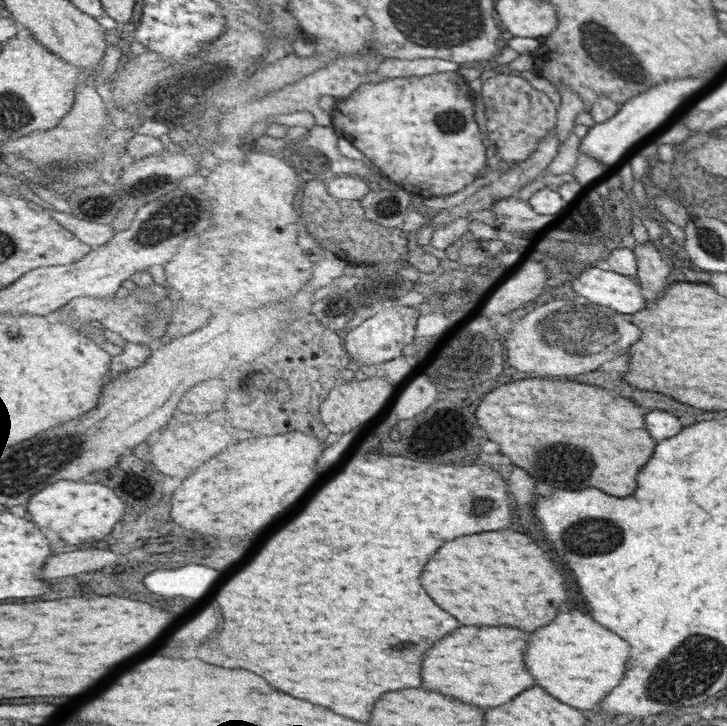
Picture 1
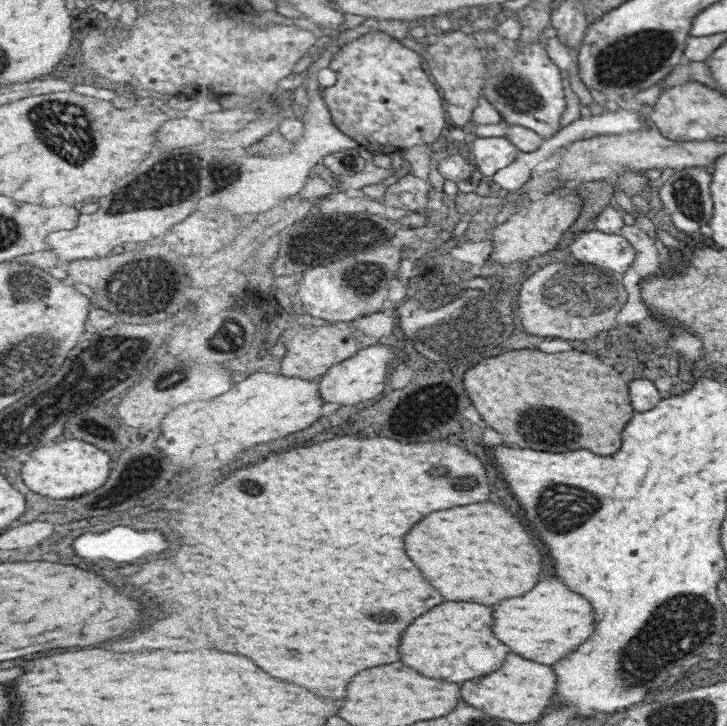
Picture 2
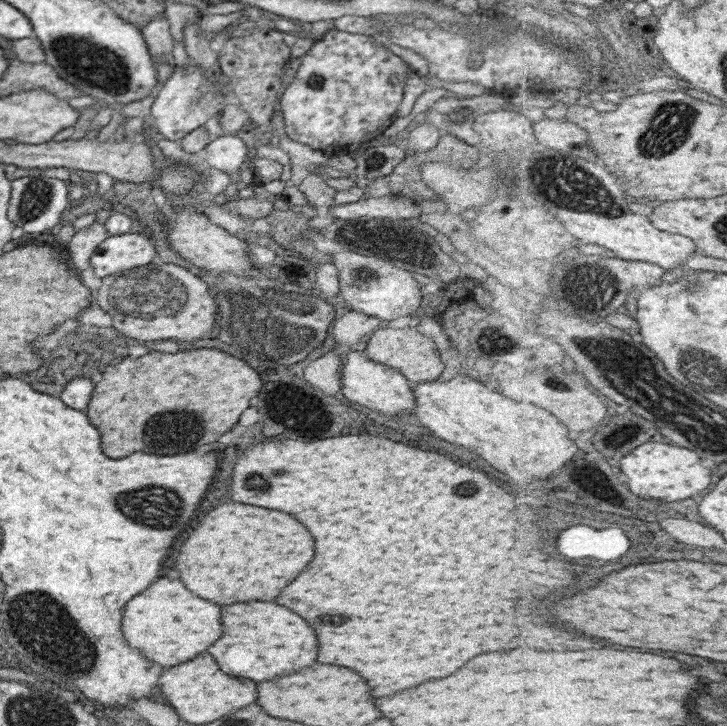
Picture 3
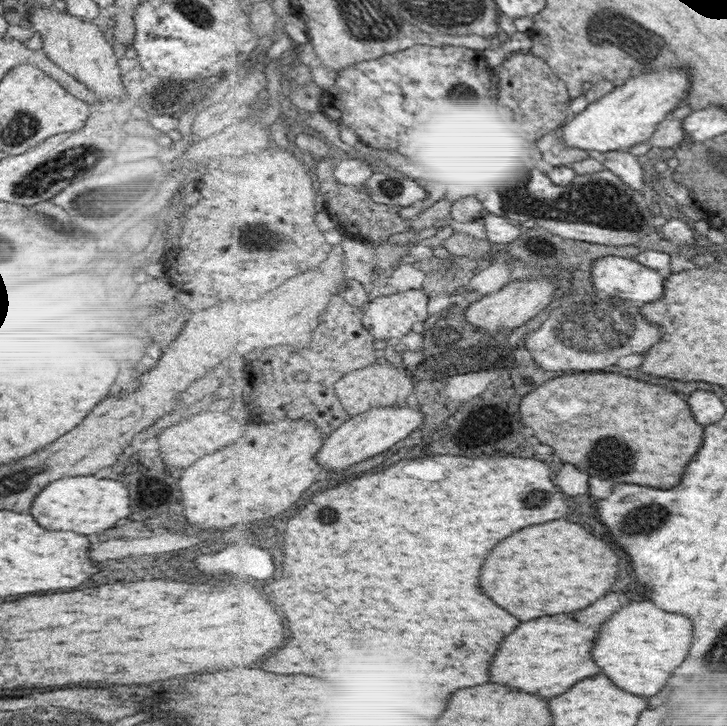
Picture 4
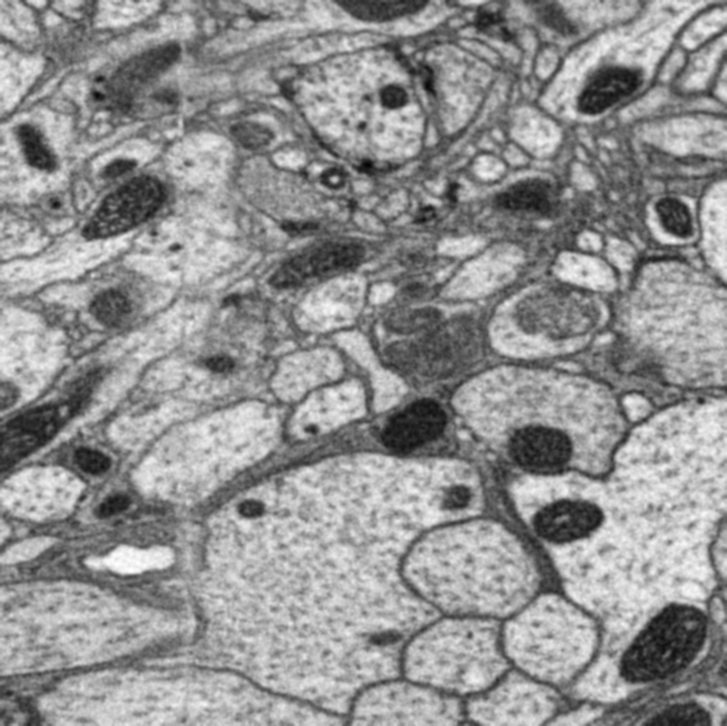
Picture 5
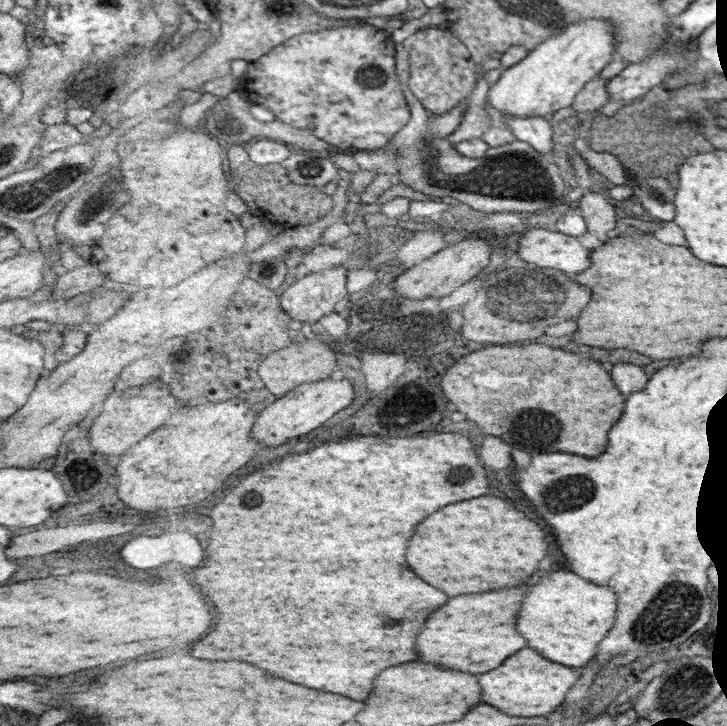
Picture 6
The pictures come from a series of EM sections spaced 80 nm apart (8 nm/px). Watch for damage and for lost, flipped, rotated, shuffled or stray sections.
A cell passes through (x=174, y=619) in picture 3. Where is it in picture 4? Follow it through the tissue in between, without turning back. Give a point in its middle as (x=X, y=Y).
(x=643, y=646)

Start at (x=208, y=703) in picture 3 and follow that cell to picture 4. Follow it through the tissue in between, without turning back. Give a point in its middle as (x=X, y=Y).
(x=598, y=712)

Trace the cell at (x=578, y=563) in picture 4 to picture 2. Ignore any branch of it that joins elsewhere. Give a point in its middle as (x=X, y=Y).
(x=479, y=553)

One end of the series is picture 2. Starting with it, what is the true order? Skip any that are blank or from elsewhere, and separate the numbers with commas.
2, 3, 5, 1, 6, 4

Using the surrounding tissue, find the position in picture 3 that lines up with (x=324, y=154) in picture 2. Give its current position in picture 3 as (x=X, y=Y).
(x=402, y=154)

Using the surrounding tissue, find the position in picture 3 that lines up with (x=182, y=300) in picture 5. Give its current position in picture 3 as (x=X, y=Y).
(x=524, y=282)

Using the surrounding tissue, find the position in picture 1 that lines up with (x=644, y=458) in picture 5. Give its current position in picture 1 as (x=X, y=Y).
(x=663, y=477)

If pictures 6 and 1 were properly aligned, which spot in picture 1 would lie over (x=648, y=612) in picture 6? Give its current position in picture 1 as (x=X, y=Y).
(x=673, y=667)

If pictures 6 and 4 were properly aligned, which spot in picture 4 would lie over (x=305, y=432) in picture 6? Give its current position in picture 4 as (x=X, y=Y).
(x=375, y=450)

